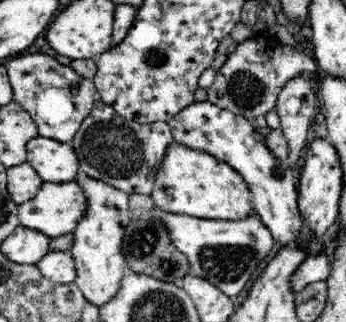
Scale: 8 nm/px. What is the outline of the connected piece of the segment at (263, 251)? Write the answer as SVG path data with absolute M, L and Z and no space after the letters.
M162 210L154 212L150 219L164 221L172 243L188 257L191 272L196 277L212 283L224 294L235 298L246 284L258 274L260 264L274 252L276 241L270 229L255 211L243 219L205 219L188 215L176 215Z

